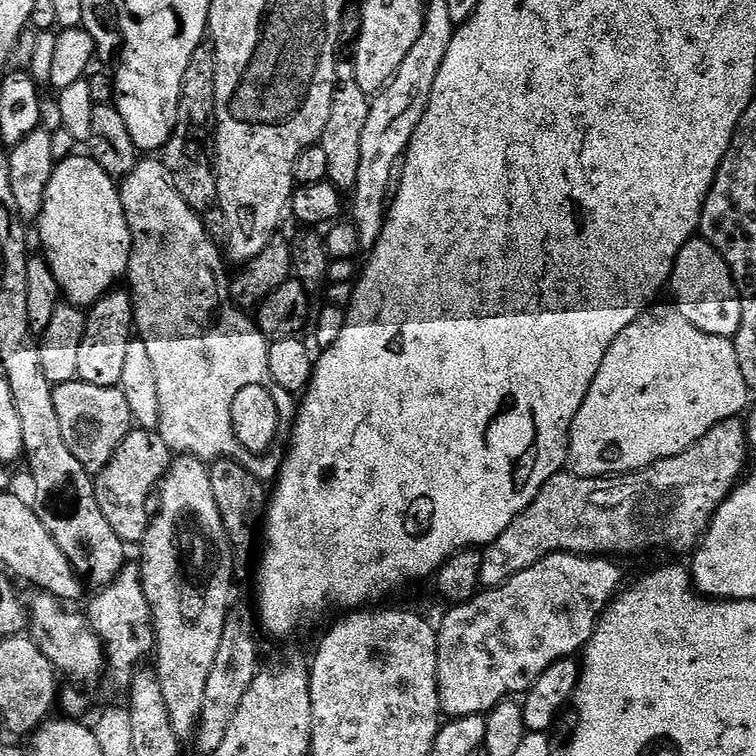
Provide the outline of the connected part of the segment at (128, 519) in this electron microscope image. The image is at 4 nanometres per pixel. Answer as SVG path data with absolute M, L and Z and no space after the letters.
M140 426L133 427L128 436L118 446L114 458L95 477L98 506L102 506L102 515L110 522L110 530L118 534L125 545L136 546L141 543L150 523L148 499L153 499L158 485L172 465L174 453L162 442L159 431L147 432Z

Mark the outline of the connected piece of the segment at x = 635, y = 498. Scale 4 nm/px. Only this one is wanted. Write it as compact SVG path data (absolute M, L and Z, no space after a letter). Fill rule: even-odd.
M739 419L727 420L714 426L694 446L674 458L660 460L640 472L629 472L611 478L585 478L573 476L571 471L561 471L542 486L531 506L521 516L516 516L509 526L506 538L483 549L485 564L480 575L485 589L498 588L511 576L538 563L553 552L571 552L578 556L628 556L631 552L648 552L665 544L672 552L691 553L708 531L708 523L718 506L733 488L740 483L750 459L748 433Z

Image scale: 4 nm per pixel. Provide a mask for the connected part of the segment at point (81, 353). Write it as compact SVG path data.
M113 290L86 312L82 346L78 346L78 377L90 386L117 387L128 368L128 343L134 340L132 298L127 291Z

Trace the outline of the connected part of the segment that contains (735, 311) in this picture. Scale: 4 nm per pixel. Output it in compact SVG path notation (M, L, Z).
M693 238L684 243L682 250L672 264L670 292L671 288L672 296L676 299L674 307L677 312L682 314L682 318L686 318L686 322L690 322L690 326L698 326L698 330L702 330L706 334L729 338L735 337L736 331L740 329L740 323L742 322L740 290L736 279L732 277L732 270L729 265L722 258L722 254L718 254L718 250L711 242L703 238Z

